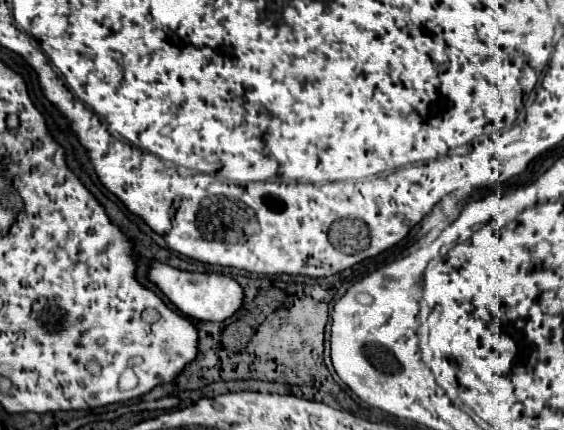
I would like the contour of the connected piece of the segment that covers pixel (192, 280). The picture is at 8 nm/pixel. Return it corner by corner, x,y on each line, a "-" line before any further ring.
148,262
146,264
146,278
156,284
156,288
188,318
194,320
210,320
210,322
224,322
226,318
234,316
242,308
242,286
224,274
192,274
176,270
162,262

